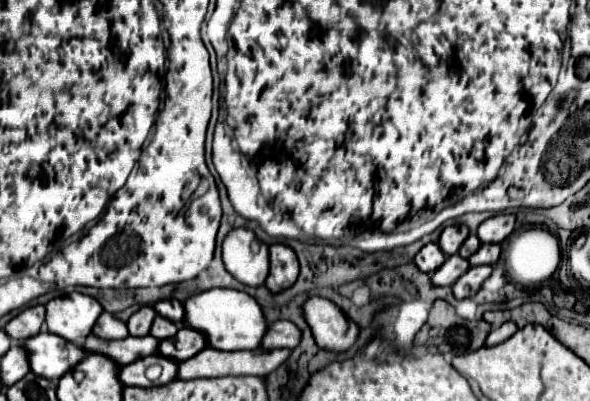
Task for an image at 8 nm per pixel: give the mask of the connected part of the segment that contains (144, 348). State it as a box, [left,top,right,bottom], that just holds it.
[83,335,157,365]

